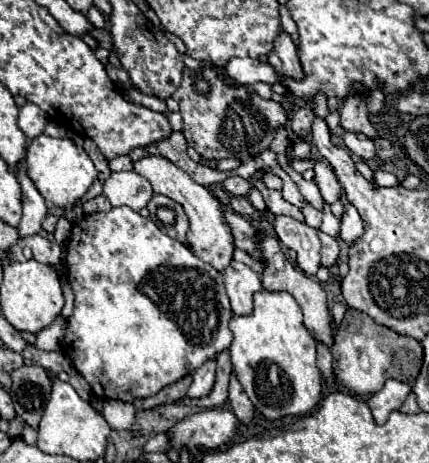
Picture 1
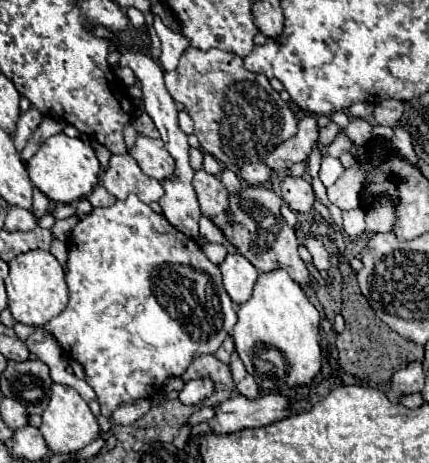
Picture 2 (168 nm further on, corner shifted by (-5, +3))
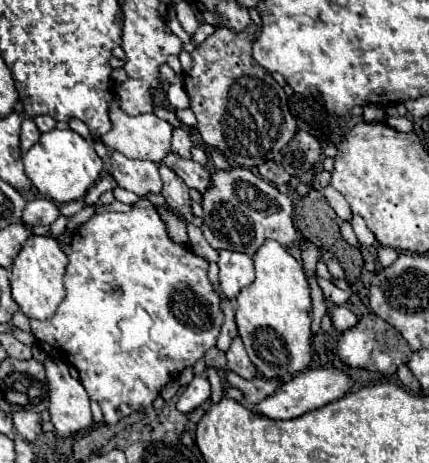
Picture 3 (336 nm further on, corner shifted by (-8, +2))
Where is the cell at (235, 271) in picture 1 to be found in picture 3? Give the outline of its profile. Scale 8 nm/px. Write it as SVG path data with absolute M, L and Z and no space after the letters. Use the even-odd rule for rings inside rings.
M220 251L218 267L220 267L220 287L230 301L234 301L238 293L244 287L248 287L254 279L252 259L244 253Z

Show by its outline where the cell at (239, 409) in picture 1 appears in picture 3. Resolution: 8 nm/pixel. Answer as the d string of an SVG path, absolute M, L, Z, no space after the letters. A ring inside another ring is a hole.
M236 337L236 339L232 341L230 349L226 351L226 359L228 359L228 367L230 367L234 373L238 373L240 377L244 377L244 379L248 379L248 381L256 377L256 367L252 367L252 361L248 359L240 337Z

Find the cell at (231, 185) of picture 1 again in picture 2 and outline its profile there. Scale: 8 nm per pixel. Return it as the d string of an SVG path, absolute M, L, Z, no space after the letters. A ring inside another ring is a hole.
M263 162L245 164L245 166L241 168L241 178L243 178L247 184L255 184L255 186L267 182L267 180L271 178L271 174L273 174L273 170L269 170L269 166L265 166Z

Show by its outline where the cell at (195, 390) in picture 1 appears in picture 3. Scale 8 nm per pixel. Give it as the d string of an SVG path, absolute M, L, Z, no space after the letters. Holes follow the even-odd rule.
M196 375L192 379L192 383L184 389L184 393L180 395L178 399L178 411L182 413L190 413L194 411L196 407L204 405L206 401L210 399L210 383L208 383L208 377L206 375Z

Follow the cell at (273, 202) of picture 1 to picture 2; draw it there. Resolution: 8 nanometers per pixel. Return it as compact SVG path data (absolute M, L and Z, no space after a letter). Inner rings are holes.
M287 176L281 182L281 198L289 204L289 208L293 212L309 212L315 202L311 184L307 180L295 178L295 176Z

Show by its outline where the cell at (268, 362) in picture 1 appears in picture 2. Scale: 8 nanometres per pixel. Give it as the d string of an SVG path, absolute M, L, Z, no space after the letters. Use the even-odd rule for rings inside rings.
M283 268L259 274L253 296L239 304L237 324L231 336L247 372L255 376L263 392L285 392L287 386L311 384L321 370L319 312L305 290Z

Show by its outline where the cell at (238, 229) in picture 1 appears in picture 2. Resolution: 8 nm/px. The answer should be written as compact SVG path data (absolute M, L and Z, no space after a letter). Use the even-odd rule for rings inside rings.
M197 170L193 176L193 188L197 192L201 212L209 218L227 212L229 206L229 192L221 184L221 180L213 174L207 174L205 170Z

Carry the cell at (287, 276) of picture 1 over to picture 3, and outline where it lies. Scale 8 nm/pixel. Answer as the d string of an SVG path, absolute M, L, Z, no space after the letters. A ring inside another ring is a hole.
M234 167L232 171L214 171L212 187L202 197L202 233L214 249L240 251L252 257L268 239L278 241L284 249L298 245L298 233L292 221L292 199L250 169Z

